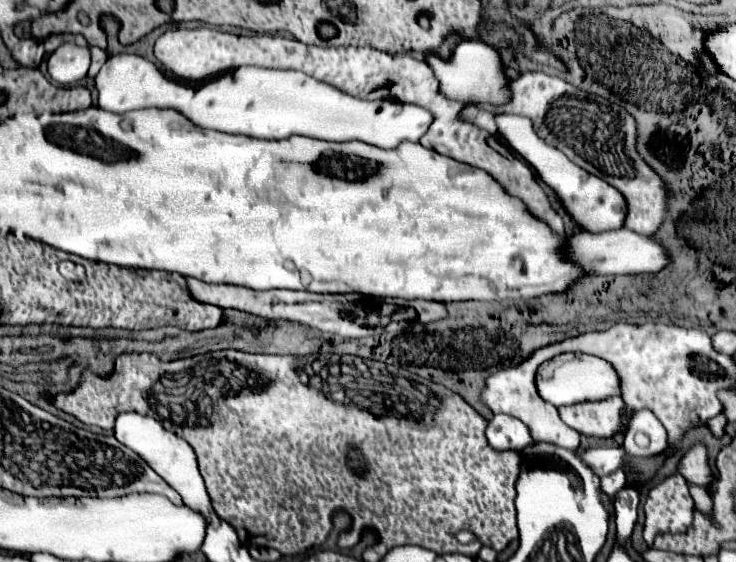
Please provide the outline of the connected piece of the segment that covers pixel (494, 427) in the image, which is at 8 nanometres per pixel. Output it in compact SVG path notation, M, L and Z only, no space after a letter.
M495 415L489 421L485 435L491 447L501 451L503 449L523 451L523 447L531 447L531 443L535 443L529 427L511 415Z

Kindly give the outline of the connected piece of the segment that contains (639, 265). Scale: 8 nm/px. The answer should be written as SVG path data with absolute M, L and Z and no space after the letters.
M617 229L605 233L577 233L571 235L567 245L571 247L571 257L593 275L639 275L639 273L659 273L671 263L669 251L655 239L639 235L635 231Z

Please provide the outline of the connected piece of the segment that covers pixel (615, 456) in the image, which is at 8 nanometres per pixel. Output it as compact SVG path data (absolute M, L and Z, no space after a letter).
M577 447L575 449L577 455L583 459L583 463L587 463L587 467L591 467L595 471L595 475L603 477L603 475L611 475L615 469L619 469L625 461L625 453L623 449L609 449L609 447L593 447L593 449L585 449L585 447Z

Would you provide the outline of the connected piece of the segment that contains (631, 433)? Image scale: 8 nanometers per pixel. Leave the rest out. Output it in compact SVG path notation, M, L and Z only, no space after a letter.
M635 411L633 423L624 435L623 448L631 457L657 457L669 449L667 431L651 411Z

